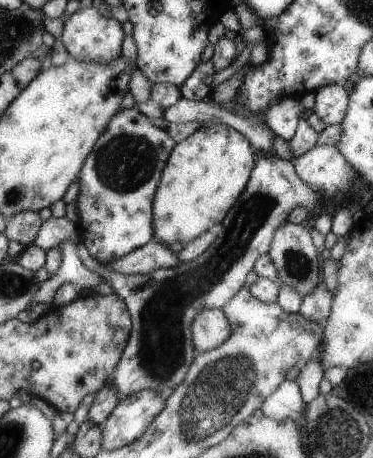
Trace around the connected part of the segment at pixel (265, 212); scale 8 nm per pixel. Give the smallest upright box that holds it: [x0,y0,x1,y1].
[78,153,323,400]

